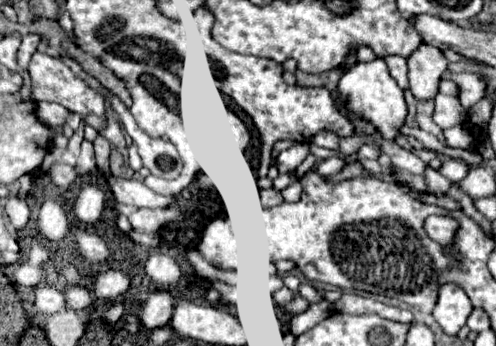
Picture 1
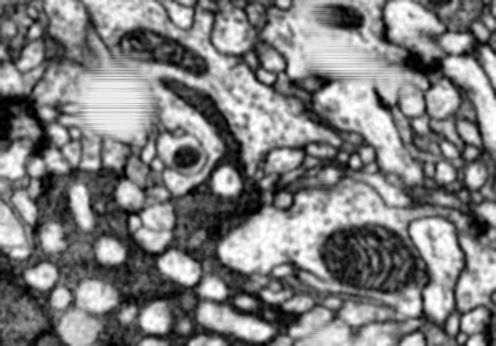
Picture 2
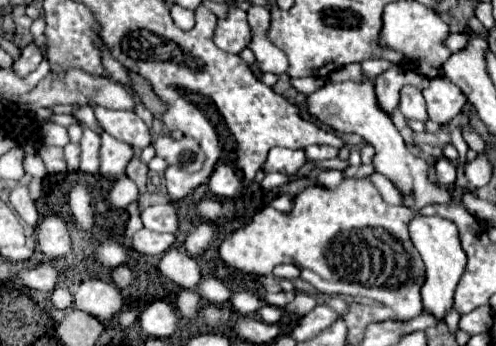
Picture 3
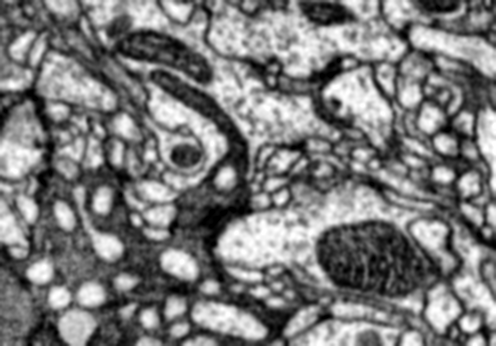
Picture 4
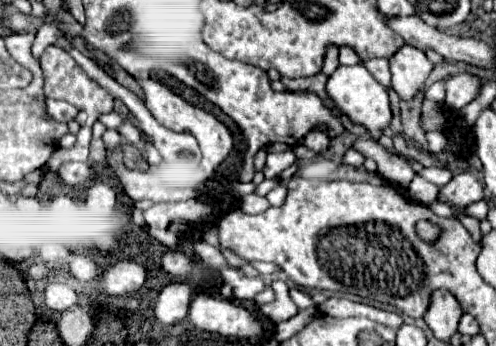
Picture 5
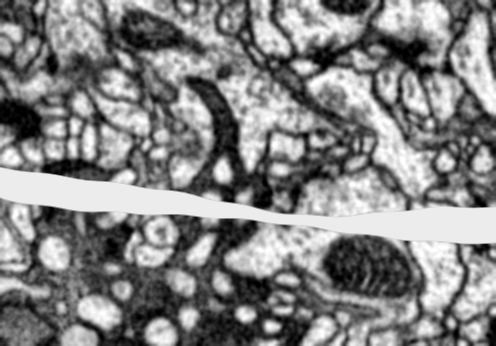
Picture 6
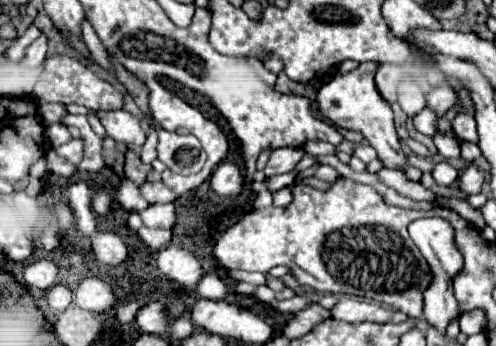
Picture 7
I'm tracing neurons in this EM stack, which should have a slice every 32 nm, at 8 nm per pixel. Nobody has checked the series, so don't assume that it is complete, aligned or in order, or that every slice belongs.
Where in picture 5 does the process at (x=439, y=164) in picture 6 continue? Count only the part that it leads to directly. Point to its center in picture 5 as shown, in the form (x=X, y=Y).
(x=440, y=177)

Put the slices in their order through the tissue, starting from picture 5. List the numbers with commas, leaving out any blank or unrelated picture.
5, 1, 4, 7, 2, 3, 6

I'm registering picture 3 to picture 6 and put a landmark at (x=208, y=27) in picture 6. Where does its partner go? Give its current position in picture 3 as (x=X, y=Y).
(x=207, y=43)

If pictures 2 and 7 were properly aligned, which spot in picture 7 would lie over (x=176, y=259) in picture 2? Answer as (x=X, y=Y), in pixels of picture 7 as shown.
(x=176, y=259)

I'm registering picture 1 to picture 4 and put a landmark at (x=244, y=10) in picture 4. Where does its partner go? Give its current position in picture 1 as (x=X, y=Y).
(x=258, y=5)

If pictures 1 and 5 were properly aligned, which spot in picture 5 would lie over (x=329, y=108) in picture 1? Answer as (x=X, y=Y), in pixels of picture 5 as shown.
(x=317, y=112)

